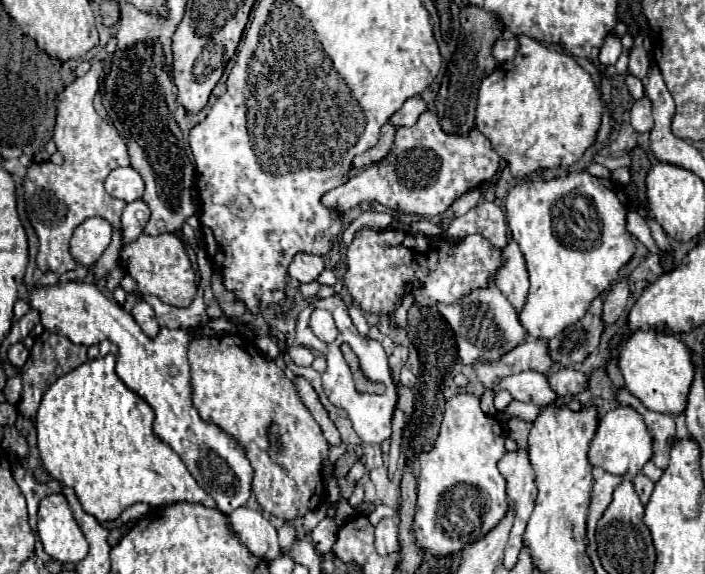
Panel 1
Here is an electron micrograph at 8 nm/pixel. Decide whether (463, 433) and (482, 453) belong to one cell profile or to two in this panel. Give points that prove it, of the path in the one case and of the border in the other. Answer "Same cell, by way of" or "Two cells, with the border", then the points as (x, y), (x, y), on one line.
Same cell, by way of (483, 450)

